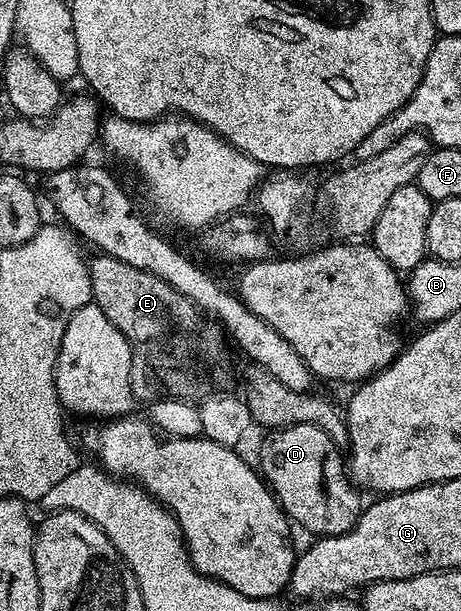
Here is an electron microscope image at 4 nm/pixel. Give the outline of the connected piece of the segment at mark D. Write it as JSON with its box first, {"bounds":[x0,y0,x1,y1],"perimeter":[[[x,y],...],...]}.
{"bounds":[259,425,362,538],"perimeter":[[[312,425],[273,429],[260,445],[259,472],[281,509],[317,538],[342,535],[356,526],[362,512],[361,494],[348,475],[345,458],[329,430]]]}

